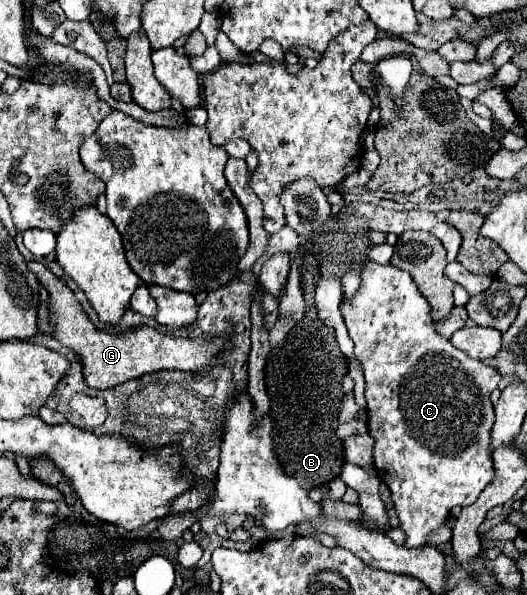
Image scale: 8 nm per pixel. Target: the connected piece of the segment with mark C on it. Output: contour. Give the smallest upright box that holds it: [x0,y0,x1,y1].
[341,262,501,548]

